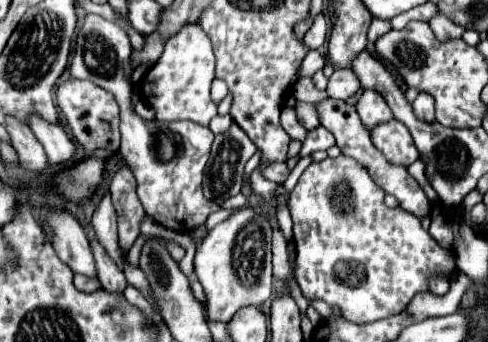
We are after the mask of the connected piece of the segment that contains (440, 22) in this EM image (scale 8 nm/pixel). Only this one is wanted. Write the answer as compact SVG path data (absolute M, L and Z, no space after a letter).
M437 15L431 19L431 29L435 33L435 37L439 41L449 41L449 39L459 39L465 31L461 29L461 25L455 25L453 21L449 21L445 15Z

